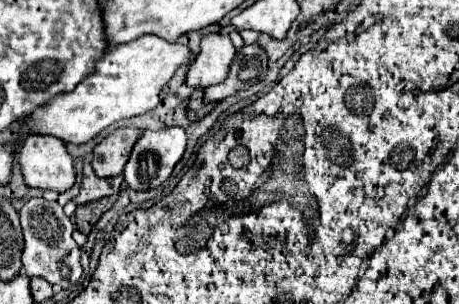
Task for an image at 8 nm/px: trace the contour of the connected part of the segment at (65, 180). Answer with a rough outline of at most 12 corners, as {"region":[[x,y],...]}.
{"region":[[29,135],[19,149],[27,187],[63,193],[73,157],[57,137]]}

